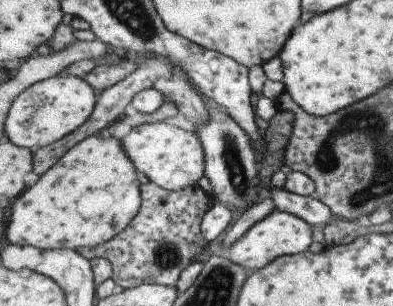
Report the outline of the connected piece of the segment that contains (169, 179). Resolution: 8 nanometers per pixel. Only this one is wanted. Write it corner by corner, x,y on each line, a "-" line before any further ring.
163,122
145,123
134,127
121,139
121,143
128,157
135,163
136,169
144,173
150,182
156,183
169,192
198,186
198,181
205,177
207,157
196,131
185,131

